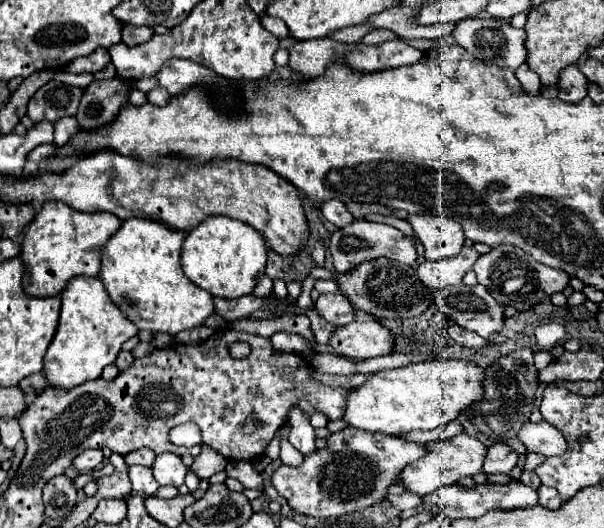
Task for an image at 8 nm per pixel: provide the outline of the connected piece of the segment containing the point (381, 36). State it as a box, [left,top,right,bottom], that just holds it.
[360,28,396,46]

